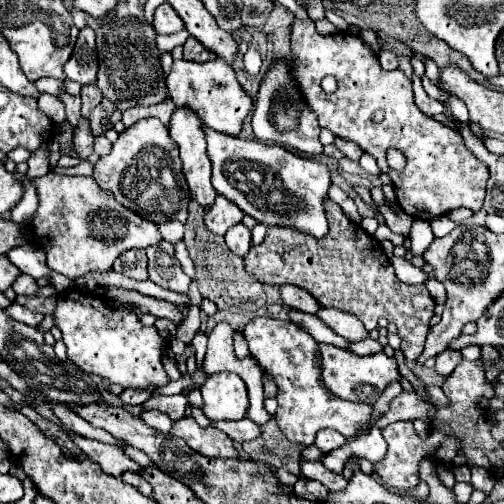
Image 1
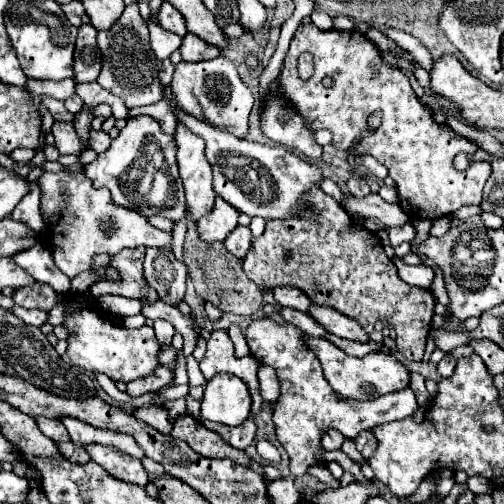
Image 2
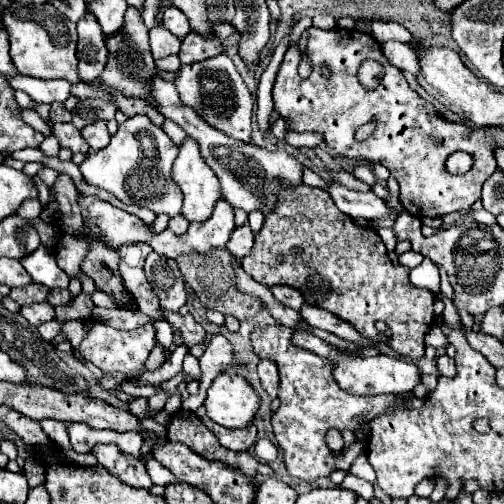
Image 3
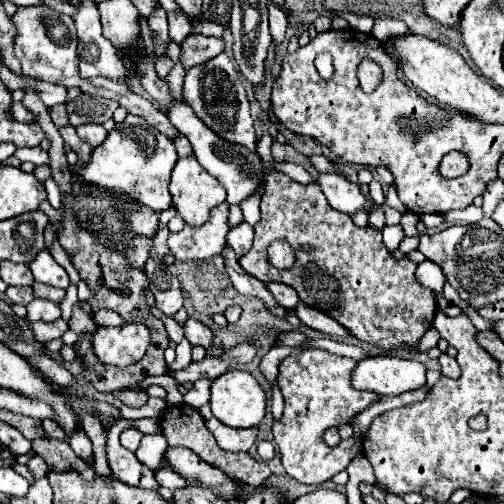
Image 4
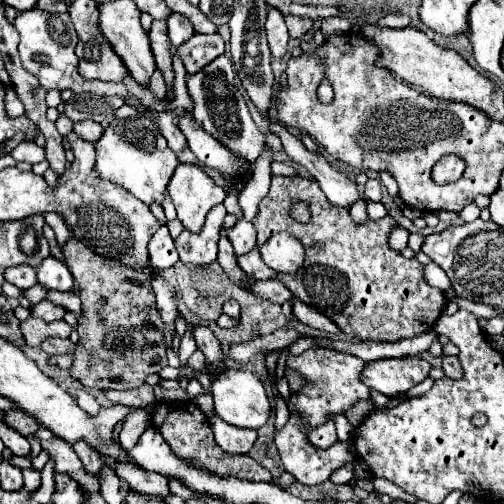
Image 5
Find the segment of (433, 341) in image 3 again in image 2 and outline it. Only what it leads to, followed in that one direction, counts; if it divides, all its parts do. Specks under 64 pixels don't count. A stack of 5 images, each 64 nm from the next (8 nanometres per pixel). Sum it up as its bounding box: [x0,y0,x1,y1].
[434,330,470,352]

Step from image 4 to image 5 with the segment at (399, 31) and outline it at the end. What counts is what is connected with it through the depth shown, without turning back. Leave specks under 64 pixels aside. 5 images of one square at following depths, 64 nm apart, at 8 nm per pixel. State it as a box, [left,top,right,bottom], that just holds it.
[378,14,410,28]

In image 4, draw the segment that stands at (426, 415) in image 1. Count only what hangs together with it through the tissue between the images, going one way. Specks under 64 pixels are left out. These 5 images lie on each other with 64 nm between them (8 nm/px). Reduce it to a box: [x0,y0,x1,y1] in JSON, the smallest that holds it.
[274,350,376,484]

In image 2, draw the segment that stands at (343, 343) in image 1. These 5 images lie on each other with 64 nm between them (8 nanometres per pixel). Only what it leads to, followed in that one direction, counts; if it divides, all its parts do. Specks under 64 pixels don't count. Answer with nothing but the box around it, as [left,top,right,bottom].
[278,308,326,336]

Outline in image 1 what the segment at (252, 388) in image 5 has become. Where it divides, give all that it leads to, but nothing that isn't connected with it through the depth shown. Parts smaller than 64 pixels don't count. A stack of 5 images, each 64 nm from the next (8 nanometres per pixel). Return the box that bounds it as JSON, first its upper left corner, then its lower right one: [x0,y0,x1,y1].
[200,372,248,420]

